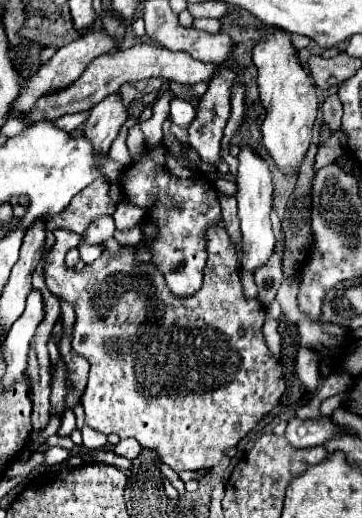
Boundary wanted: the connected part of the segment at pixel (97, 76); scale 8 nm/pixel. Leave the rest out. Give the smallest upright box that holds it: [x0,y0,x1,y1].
[26,44,216,120]

